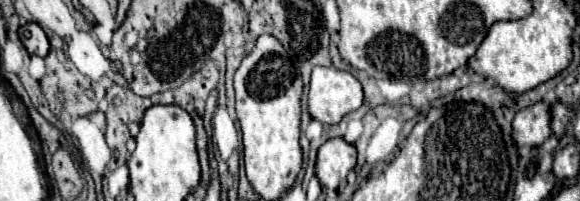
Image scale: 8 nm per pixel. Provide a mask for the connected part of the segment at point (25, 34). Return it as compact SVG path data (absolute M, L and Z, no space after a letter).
M26 23L20 27L20 39L26 47L26 51L30 55L38 55L38 57L46 57L50 51L50 43L46 33L42 31L42 27L38 23Z

